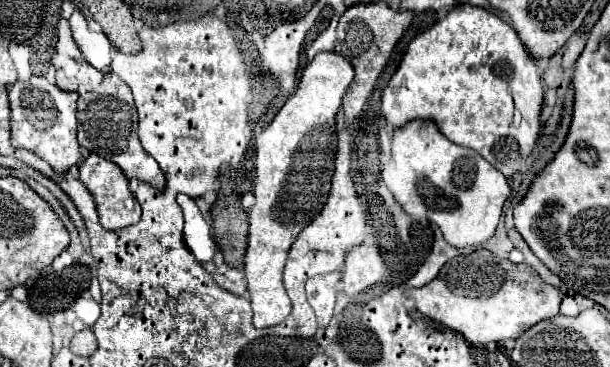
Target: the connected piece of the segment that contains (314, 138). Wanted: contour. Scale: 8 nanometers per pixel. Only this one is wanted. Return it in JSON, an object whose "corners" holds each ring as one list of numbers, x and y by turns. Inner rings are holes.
{"corners":[[319,52,303,70,295,94,277,112,255,142,255,204,249,208,249,246,245,254,245,280,251,294,255,328,283,322,291,302,283,286,283,268,291,242,323,210,337,156,335,114,355,78,353,64,343,54]]}

